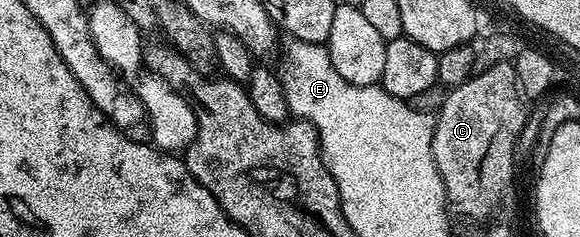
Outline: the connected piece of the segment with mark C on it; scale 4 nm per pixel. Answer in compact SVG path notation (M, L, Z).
M500 61L487 67L487 71L473 73L462 85L452 86L446 93L449 94L446 95L441 110L436 110L435 113L431 151L435 167L443 179L446 202L451 206L452 212L473 215L476 214L476 205L479 203L479 171L483 159L486 158L487 147L490 146L494 134L497 134L498 124L507 114L507 106L519 97L517 76L509 61Z

